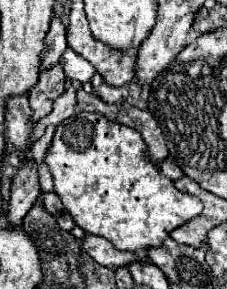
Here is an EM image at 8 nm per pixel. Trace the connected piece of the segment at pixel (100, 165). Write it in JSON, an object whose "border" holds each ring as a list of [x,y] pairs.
{"border":[[[78,112],[58,124],[44,160],[54,180],[54,192],[60,196],[74,222],[86,234],[108,238],[120,250],[136,252],[162,244],[174,228],[186,224],[202,212],[200,200],[192,194],[180,192],[172,180],[168,180],[150,160],[148,150],[144,150],[140,132],[130,126],[112,122],[98,112]]]}

